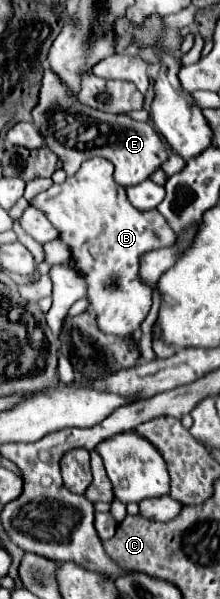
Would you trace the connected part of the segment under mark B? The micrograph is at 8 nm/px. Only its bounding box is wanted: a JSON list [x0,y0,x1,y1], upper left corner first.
[33,157,173,337]

